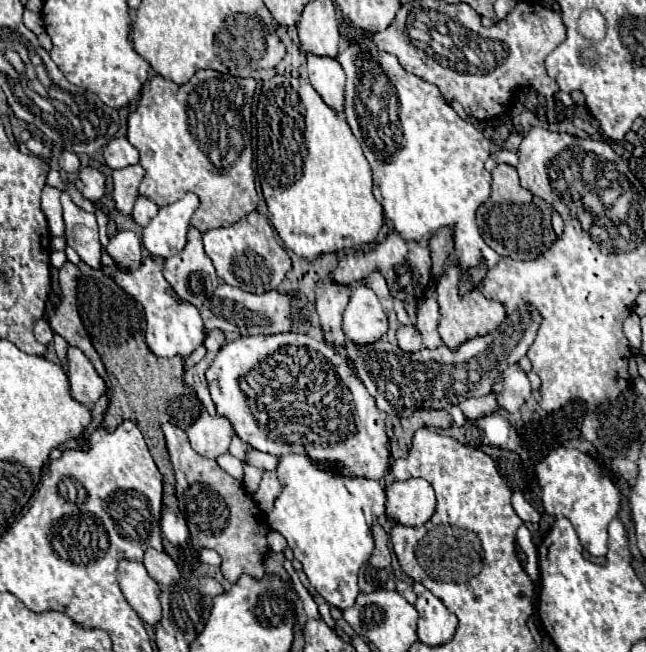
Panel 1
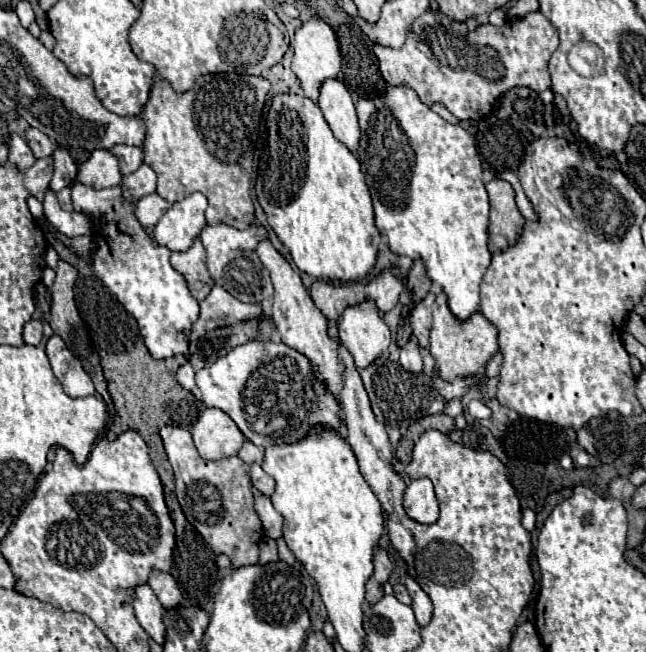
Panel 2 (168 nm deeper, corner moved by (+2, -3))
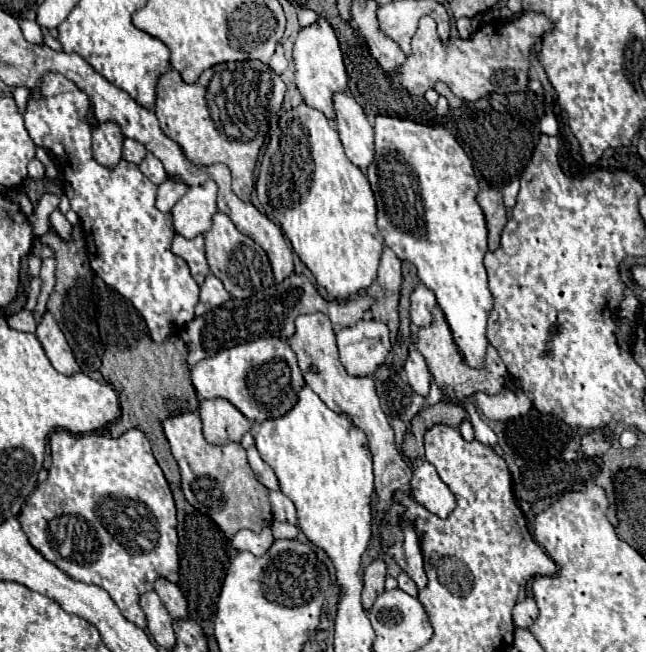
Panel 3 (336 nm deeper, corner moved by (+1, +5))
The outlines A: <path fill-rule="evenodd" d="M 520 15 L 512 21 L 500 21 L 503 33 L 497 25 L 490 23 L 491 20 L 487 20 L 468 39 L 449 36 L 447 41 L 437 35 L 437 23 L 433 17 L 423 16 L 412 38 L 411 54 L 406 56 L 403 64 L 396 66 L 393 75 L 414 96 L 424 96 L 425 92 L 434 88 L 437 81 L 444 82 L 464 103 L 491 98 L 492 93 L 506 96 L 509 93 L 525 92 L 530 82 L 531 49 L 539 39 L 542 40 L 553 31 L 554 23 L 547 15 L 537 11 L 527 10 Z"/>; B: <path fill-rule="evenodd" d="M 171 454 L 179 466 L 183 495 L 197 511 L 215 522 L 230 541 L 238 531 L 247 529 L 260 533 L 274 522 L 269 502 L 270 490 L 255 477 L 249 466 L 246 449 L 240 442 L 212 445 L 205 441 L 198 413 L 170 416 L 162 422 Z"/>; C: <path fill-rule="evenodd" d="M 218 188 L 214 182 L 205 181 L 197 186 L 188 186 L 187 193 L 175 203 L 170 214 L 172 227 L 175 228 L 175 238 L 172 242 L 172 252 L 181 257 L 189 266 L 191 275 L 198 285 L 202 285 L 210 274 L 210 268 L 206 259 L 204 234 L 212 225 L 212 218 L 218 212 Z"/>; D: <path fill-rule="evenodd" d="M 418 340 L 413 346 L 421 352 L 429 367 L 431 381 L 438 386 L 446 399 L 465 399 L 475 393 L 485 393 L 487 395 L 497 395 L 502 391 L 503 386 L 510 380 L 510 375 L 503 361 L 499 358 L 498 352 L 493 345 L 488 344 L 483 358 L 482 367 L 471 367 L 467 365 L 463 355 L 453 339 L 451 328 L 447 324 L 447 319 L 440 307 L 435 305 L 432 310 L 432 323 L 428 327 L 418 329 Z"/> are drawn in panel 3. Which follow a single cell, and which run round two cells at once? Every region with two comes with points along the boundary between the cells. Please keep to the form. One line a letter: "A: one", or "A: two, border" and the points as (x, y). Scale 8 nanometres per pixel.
A: one
B: one
C: two, border (176, 234), (178, 233), (185, 238), (192, 238), (197, 234), (203, 234)
D: one

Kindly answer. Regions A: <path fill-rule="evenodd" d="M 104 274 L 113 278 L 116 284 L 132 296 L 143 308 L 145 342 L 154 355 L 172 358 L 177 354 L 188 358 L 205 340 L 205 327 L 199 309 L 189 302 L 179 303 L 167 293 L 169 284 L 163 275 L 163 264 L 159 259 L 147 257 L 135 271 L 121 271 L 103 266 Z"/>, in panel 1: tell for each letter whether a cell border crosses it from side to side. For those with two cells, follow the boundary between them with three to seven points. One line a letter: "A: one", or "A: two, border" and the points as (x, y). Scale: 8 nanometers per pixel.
A: one

